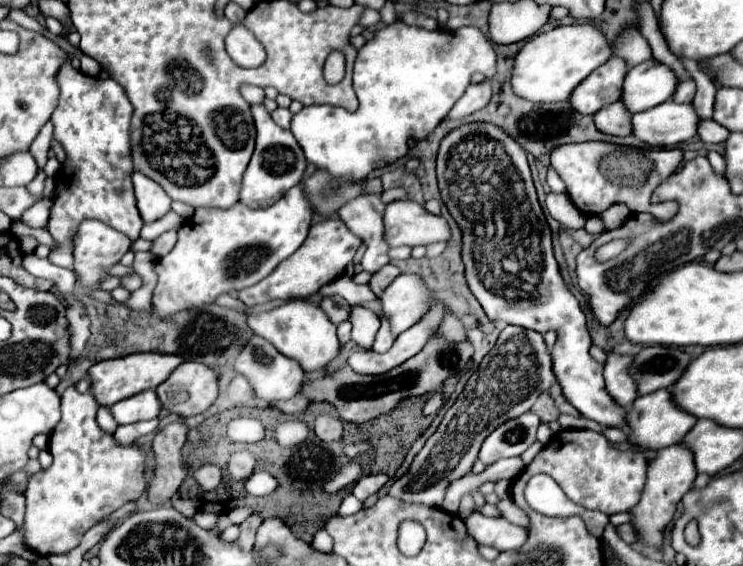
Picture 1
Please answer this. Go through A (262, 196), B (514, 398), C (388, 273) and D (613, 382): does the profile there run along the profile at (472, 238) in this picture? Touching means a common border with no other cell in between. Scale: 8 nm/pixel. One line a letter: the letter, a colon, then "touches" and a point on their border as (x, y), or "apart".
A: apart
B: touches (523, 327)
C: apart
D: touches (608, 392)

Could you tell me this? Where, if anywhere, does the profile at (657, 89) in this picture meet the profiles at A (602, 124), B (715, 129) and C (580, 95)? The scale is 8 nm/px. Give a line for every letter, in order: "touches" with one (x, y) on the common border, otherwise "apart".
A: touches (624, 107)
B: apart
C: touches (622, 83)

